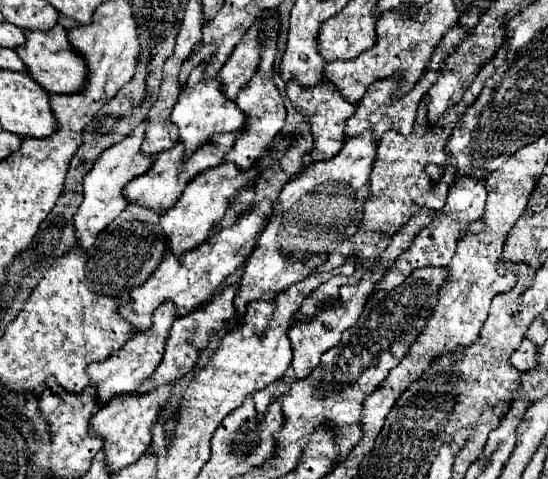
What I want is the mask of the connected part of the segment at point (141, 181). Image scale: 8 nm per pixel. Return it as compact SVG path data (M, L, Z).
M223 133L223 135L213 135L213 141L207 143L205 147L201 147L201 151L197 151L193 157L189 157L185 163L183 163L183 143L177 143L173 149L169 151L163 151L155 157L153 161L153 167L149 167L149 171L145 171L145 175L139 175L137 179L133 179L131 183L125 185L125 201L131 203L131 205L141 205L141 207L149 207L153 211L167 211L169 207L173 207L177 203L177 199L181 197L185 185L201 171L209 169L209 167L215 167L219 163L223 163L223 155L229 151L229 147L233 147L235 139L241 135L239 133Z

